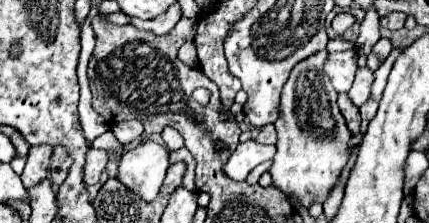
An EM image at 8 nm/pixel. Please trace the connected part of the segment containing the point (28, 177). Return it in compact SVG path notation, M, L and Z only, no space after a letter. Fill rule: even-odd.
M37 145L37 147L29 149L27 163L25 163L25 169L21 173L21 181L23 181L25 187L33 187L41 179L47 177L49 163L51 163L51 153L53 153L51 145Z

